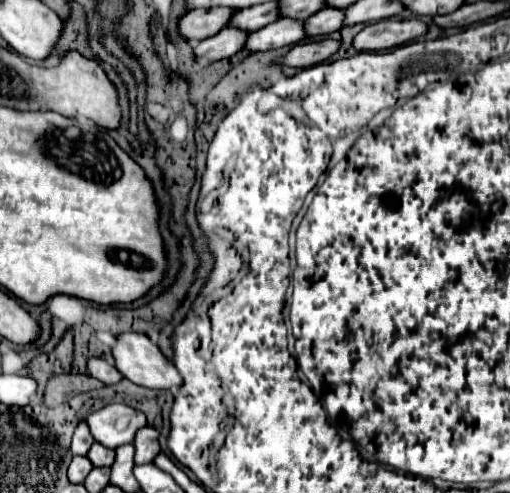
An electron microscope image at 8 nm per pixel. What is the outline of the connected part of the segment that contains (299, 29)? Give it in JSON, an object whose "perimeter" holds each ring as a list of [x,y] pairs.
{"perimeter":[[[281,17],[279,21],[253,31],[247,39],[245,49],[249,51],[269,51],[269,49],[279,49],[279,47],[289,47],[297,45],[305,39],[305,25],[301,19],[289,19]]]}

